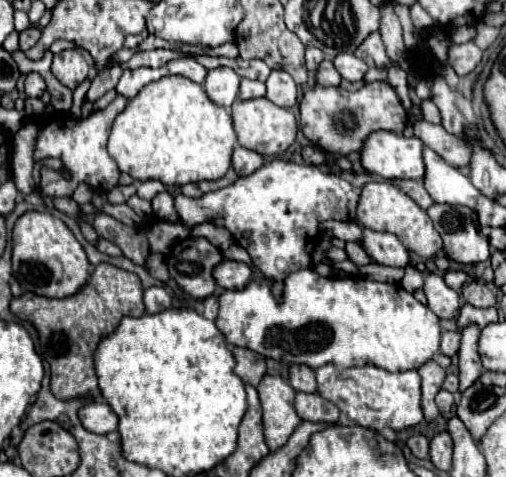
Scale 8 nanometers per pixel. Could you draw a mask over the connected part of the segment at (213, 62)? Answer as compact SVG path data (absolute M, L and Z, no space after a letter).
M197 56L197 60L207 68L217 68L217 66L229 66L233 68L241 78L251 78L251 80L261 80L265 82L271 68L263 60L243 60L243 58L211 58L211 56Z

